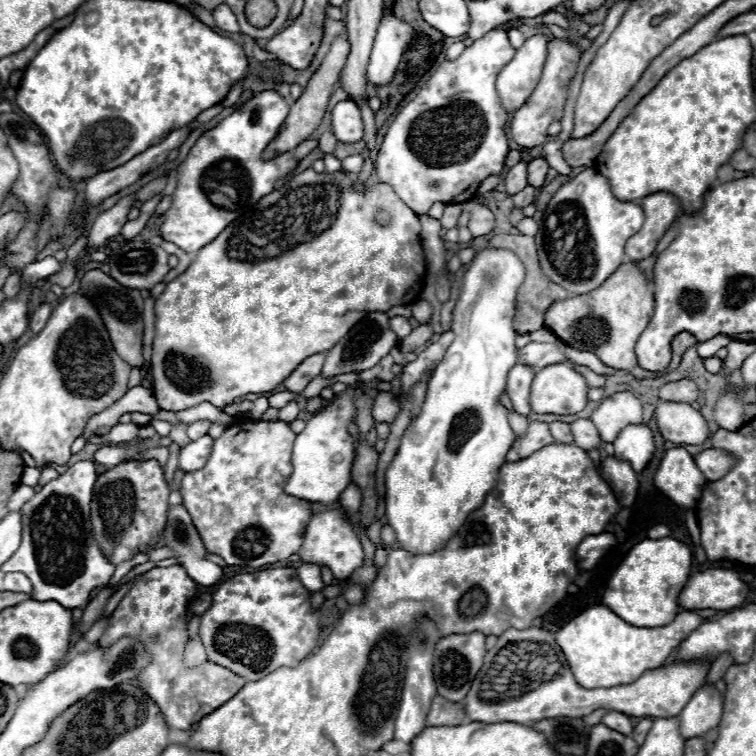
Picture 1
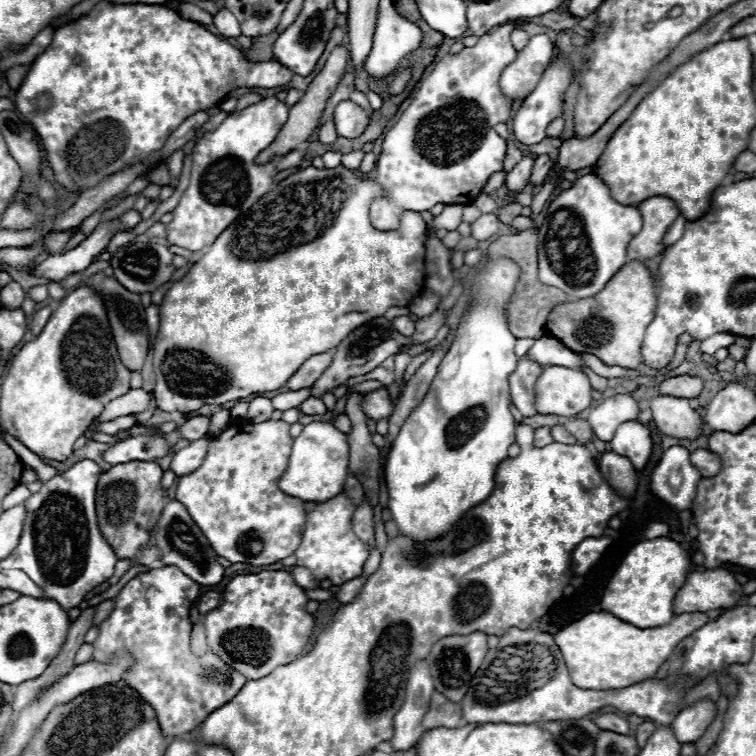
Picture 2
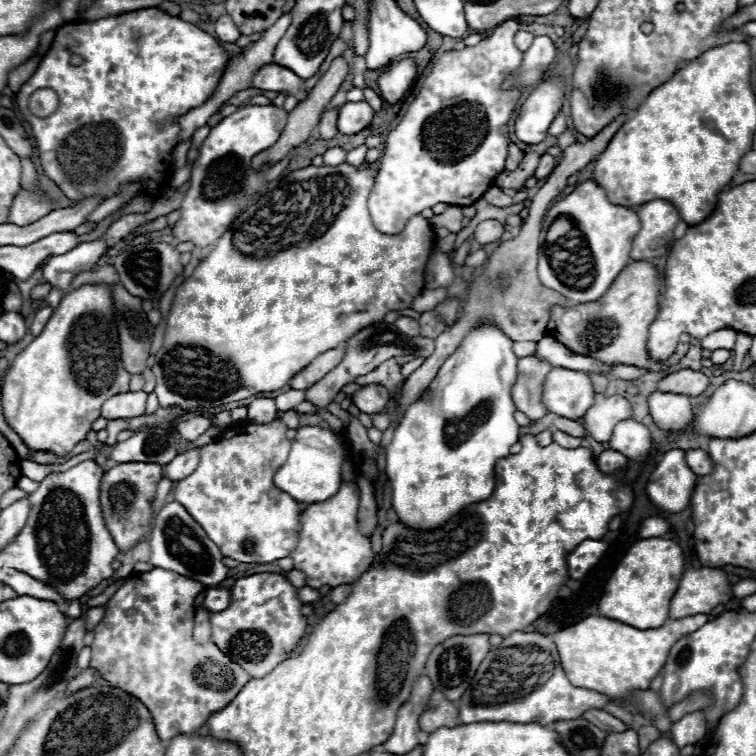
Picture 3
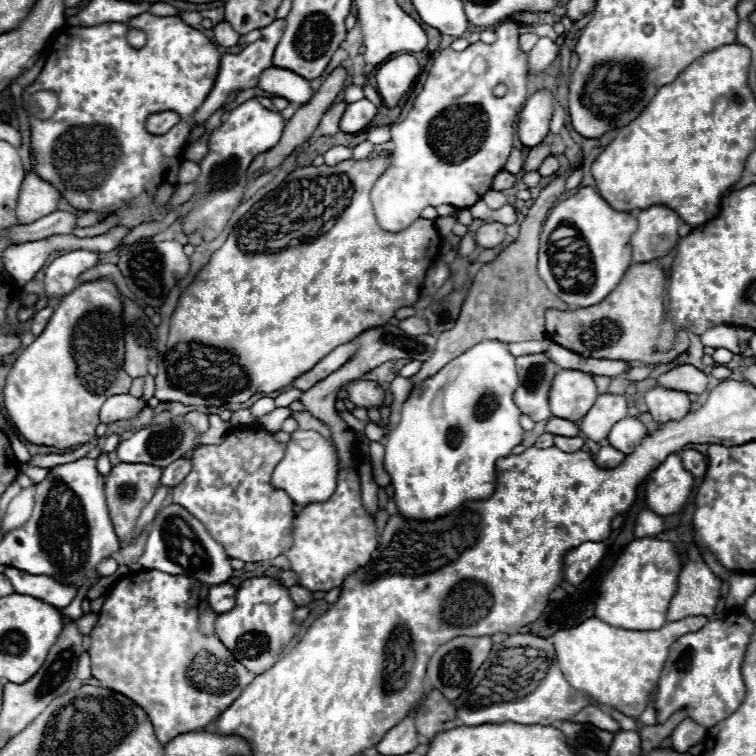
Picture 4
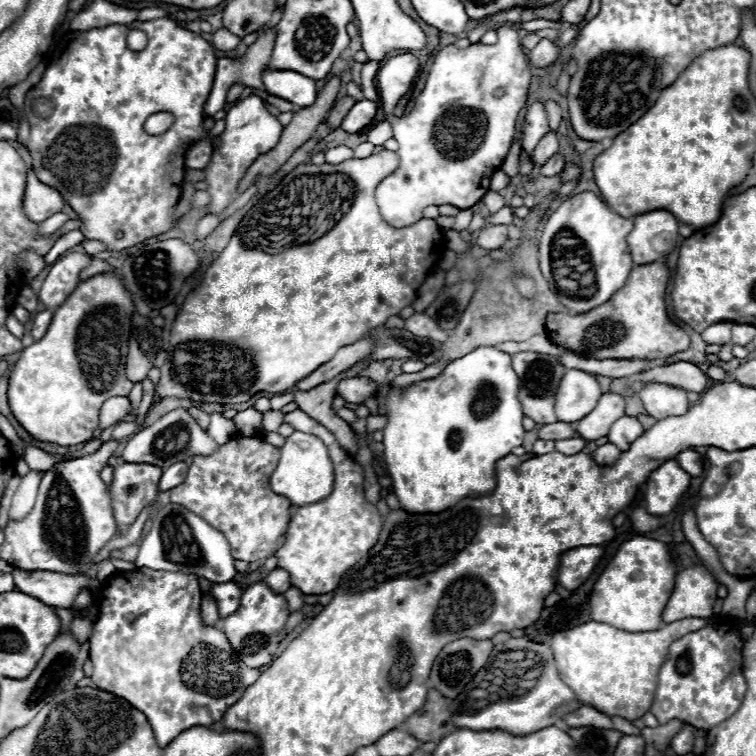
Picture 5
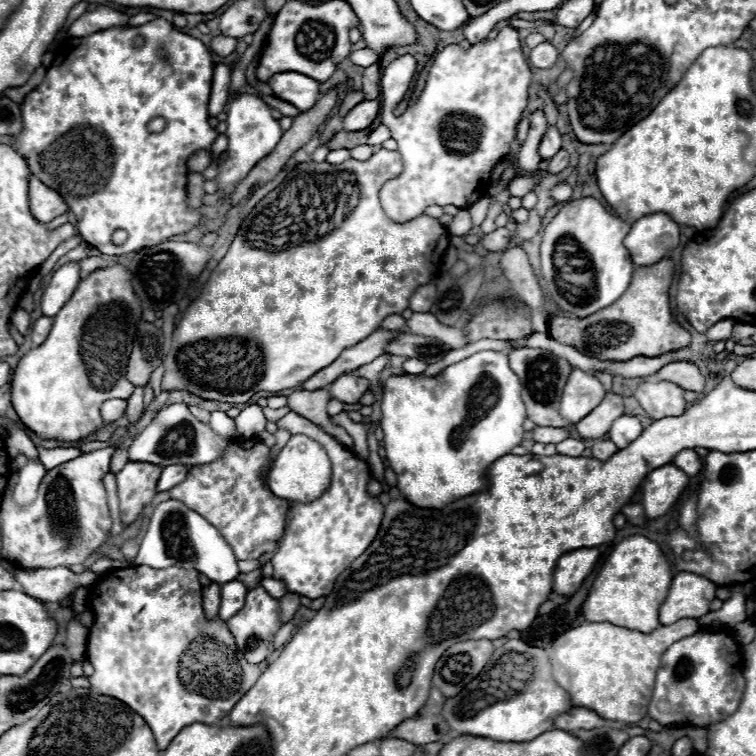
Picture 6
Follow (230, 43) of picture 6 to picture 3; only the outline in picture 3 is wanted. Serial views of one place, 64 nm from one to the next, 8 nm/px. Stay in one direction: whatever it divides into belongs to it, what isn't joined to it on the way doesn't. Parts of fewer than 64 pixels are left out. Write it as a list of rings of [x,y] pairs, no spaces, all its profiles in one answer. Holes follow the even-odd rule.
[[[228,14],[216,20],[216,36],[220,42],[236,42],[238,40],[240,32],[236,30],[236,24],[232,22],[232,18]]]

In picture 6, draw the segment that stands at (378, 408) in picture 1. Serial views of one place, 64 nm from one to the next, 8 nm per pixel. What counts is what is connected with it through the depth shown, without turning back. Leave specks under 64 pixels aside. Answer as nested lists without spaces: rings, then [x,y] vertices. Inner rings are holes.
[[[342,374],[340,378],[336,378],[336,380],[328,386],[330,398],[340,400],[340,402],[344,402],[344,404],[356,404],[366,390],[368,390],[368,380],[356,378],[356,376],[352,376],[352,374]]]

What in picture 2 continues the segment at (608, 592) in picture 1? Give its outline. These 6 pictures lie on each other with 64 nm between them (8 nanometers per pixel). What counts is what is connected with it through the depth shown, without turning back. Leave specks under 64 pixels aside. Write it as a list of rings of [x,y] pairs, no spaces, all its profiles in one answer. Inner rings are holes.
[[[670,538],[642,540],[630,548],[616,572],[612,574],[600,608],[636,628],[658,628],[672,620],[672,602],[688,574],[688,552]]]

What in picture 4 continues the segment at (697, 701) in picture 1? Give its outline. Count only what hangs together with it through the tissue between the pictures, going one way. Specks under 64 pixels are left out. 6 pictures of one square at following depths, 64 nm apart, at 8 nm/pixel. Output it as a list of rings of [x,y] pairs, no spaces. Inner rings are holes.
[[[684,718],[684,720],[678,724],[678,728],[672,732],[672,736],[670,736],[672,748],[674,748],[676,752],[684,754],[684,752],[688,752],[694,744],[698,744],[700,740],[704,740],[706,732],[708,732],[708,730],[706,730],[704,726],[692,722],[690,718]]]

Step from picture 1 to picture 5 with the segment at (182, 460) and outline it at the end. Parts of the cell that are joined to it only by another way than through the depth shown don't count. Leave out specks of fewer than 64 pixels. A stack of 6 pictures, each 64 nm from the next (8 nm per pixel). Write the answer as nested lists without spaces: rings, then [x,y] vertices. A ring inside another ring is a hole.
[[[176,462],[176,464],[168,466],[168,468],[164,468],[164,472],[160,476],[160,482],[158,482],[158,490],[166,492],[166,490],[172,490],[174,486],[182,484],[184,478],[186,478],[186,472],[188,472],[186,462]]]

